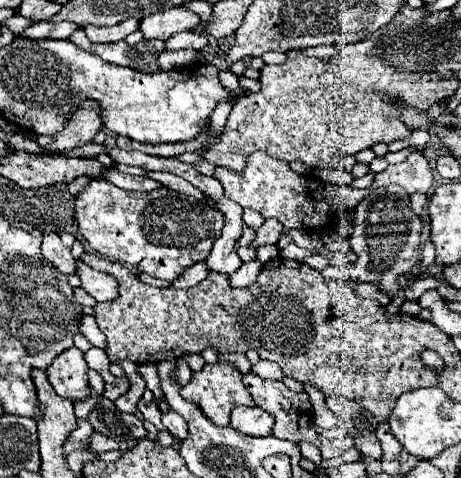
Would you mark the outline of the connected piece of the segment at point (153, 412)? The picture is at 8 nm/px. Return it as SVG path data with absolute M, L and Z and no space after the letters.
M141 398L137 408L141 410L143 418L145 418L145 420L149 420L155 428L163 428L163 424L161 424L161 412L159 412L159 408L157 408L157 404L155 404L155 402L145 402L145 400Z

